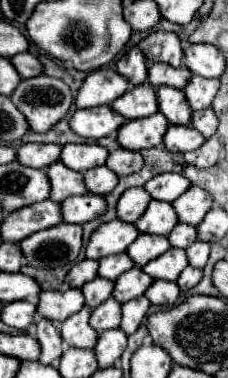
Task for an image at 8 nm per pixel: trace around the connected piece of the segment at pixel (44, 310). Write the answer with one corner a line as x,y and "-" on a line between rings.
57,289
41,291
37,313
49,321
65,321
69,315
83,309
81,289

